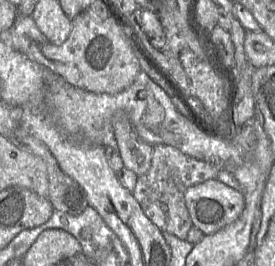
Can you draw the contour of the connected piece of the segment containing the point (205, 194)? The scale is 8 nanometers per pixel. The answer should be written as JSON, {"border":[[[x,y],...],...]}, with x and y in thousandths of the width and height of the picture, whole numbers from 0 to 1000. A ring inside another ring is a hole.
{"border":[[[789,673],[687,703],[673,763],[702,850],[742,883],[793,872],[851,835],[884,797],[884,729]]]}

